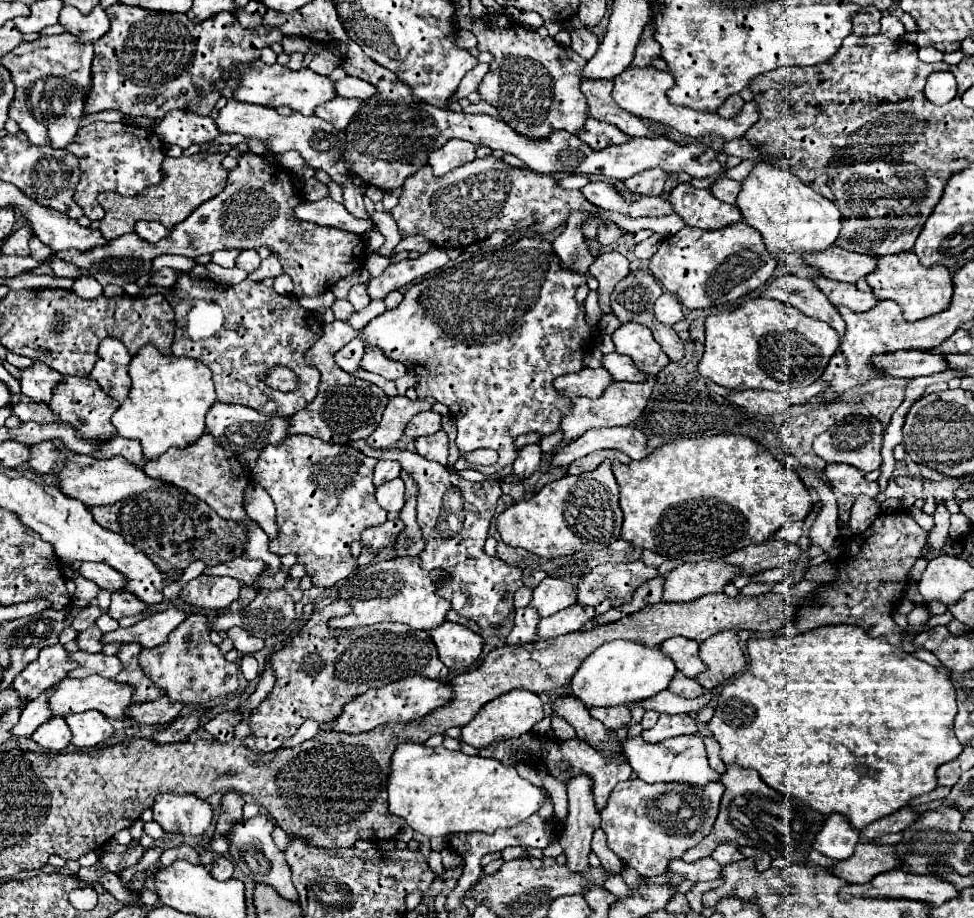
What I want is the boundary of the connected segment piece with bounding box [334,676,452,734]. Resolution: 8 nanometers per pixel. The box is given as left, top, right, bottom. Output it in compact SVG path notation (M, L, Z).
M408 676L408 678L396 680L396 682L388 684L388 686L368 690L366 694L362 694L356 700L348 702L344 706L344 712L336 718L334 730L356 734L356 732L368 732L368 730L372 730L372 728L376 728L380 724L386 724L386 722L418 720L418 718L424 718L434 708L444 706L450 698L452 698L452 692L450 692L446 682L430 680L430 678L422 678L422 676Z

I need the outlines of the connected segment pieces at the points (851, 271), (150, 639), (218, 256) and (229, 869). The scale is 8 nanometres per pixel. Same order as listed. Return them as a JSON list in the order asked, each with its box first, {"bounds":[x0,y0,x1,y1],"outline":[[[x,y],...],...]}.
[{"bounds":[804,246,878,282],"outline":[[[838,246],[818,252],[818,254],[808,254],[804,258],[806,258],[806,264],[820,268],[820,272],[826,278],[838,280],[838,282],[856,282],[864,278],[866,274],[874,272],[876,262],[878,262],[878,256],[848,252]]]},{"bounds":[102,604,186,648],"outline":[[[172,604],[164,612],[156,612],[134,626],[118,628],[114,632],[104,634],[102,642],[104,644],[108,644],[108,642],[140,642],[146,648],[154,648],[154,646],[164,644],[168,634],[174,632],[184,618],[186,618],[184,608],[180,604]]]},{"bounds":[212,250,240,268],"outline":[[[216,250],[212,254],[212,262],[224,266],[224,268],[234,268],[234,260],[240,252],[238,250]]]},{"bounds":[212,856,234,880],"outline":[[[218,856],[216,858],[216,862],[212,864],[212,876],[216,878],[216,880],[228,880],[228,878],[232,878],[232,874],[234,874],[234,864],[232,864],[232,860],[230,858],[226,858],[226,856]]]}]

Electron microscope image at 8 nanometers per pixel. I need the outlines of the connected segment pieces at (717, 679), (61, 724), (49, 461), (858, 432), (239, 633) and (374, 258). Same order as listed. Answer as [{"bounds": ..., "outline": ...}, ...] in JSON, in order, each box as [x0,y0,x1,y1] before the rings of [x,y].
[{"bounds":[696,630,746,690],"outline":[[[722,630],[700,644],[700,658],[708,666],[696,680],[706,688],[714,690],[722,682],[738,676],[746,668],[744,652],[738,644],[734,630]]]},{"bounds":[32,716,72,752],"outline":[[[62,716],[50,718],[42,726],[38,726],[38,730],[32,734],[32,740],[36,740],[40,746],[54,752],[64,750],[70,744],[70,738],[72,738],[72,732]]]},{"bounds":[28,442,62,474],"outline":[[[38,442],[32,446],[32,456],[28,460],[30,468],[38,474],[52,472],[62,458],[62,452],[52,442]]]},{"bounds":[814,416,882,474],"outline":[[[848,416],[842,422],[836,422],[834,426],[830,426],[824,434],[814,438],[814,452],[824,462],[850,464],[864,474],[880,468],[882,464],[880,448],[882,448],[882,422],[874,416]]]},{"bounds":[226,628,264,656],"outline":[[[230,628],[230,630],[226,632],[226,636],[234,642],[234,648],[236,648],[240,654],[244,654],[244,656],[258,652],[258,650],[262,650],[262,646],[264,646],[264,640],[262,640],[262,638],[254,638],[254,636],[250,636],[248,632],[244,632],[242,628]]]},{"bounds":[364,254,390,278],"outline":[[[370,254],[370,256],[366,256],[366,260],[364,260],[364,266],[366,266],[366,270],[370,272],[370,278],[380,276],[388,264],[390,264],[390,260],[388,260],[386,256],[382,256],[382,254]]]}]

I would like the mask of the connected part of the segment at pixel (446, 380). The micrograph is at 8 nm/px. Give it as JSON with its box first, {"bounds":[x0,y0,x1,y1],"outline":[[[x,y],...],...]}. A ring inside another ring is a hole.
{"bounds":[360,236,600,476],"outline":[[[524,236],[510,246],[474,256],[434,278],[412,284],[394,310],[386,310],[362,328],[360,340],[380,348],[390,360],[402,362],[406,372],[416,378],[414,390],[420,398],[434,396],[450,408],[458,428],[456,444],[462,454],[454,468],[472,468],[486,476],[494,476],[516,460],[516,438],[520,434],[536,432],[542,438],[550,436],[572,410],[570,398],[560,396],[552,382],[562,374],[582,370],[584,356],[600,342],[600,328],[588,324],[586,308],[574,298],[576,288],[586,282],[586,275],[560,268],[548,240]],[[476,448],[496,450],[500,456],[498,462],[494,466],[470,464],[464,456]]]}

